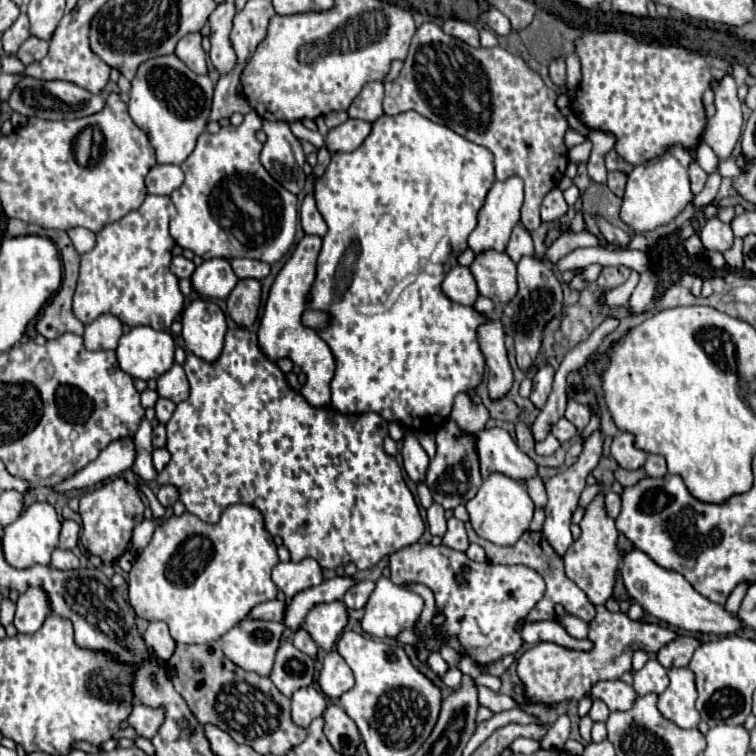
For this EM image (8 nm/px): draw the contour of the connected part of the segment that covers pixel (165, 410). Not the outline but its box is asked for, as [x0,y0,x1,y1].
[155,397,175,425]

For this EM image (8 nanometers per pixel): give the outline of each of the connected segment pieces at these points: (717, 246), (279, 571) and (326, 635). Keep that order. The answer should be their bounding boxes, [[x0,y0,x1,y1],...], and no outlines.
[[699,217,733,253],[271,559,323,599],[305,603,347,651]]

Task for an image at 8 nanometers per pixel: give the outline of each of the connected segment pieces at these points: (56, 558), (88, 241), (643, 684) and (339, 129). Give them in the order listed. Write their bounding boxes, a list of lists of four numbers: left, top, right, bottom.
[[51,549,79,569],[67,227,95,253],[633,659,669,697],[325,119,371,155]]

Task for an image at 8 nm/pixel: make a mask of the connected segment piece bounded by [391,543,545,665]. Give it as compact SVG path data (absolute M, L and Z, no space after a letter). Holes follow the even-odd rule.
M415 543L411 547L405 547L397 553L393 553L391 555L391 579L397 585L417 581L417 583L431 587L435 593L437 609L443 611L447 617L443 627L441 627L443 635L457 635L461 645L471 653L471 659L477 661L479 665L497 661L503 655L519 651L523 641L521 641L521 635L513 627L521 617L525 617L537 605L537 601L545 593L545 581L541 579L541 575L537 575L533 569L529 569L525 565L493 565L487 561L475 563L461 551L449 549L445 545L433 547L429 543L427 545ZM439 585L445 585L443 591L435 591Z

